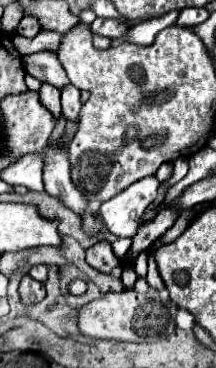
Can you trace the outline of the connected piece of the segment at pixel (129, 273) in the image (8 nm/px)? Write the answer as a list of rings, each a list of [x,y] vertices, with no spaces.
[[[121,259],[121,281],[125,283],[125,289],[133,287],[135,279],[137,279],[137,273],[135,273],[133,263],[129,259]]]

